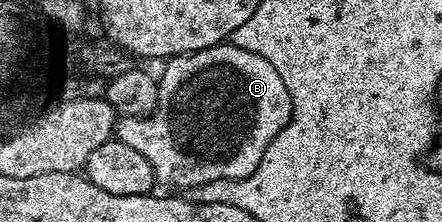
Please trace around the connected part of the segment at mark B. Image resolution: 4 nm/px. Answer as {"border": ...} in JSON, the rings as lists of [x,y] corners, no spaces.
{"border":[[[232,44],[177,54],[162,66],[157,78],[157,107],[143,118],[122,117],[115,127],[116,141],[135,148],[151,164],[154,179],[169,186],[192,188],[211,184],[211,180],[228,182],[251,176],[259,168],[267,144],[279,136],[293,114],[287,84],[275,67],[263,56]]]}

